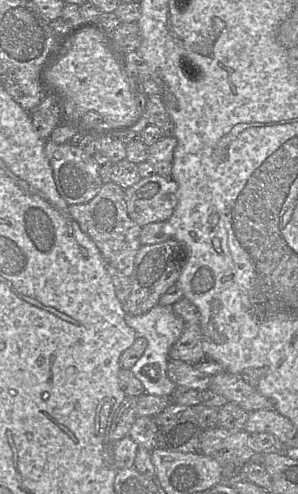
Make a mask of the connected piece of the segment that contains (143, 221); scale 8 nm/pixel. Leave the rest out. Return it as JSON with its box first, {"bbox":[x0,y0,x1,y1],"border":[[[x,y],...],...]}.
{"bbox":[125,174,178,226],"border":[[[154,174],[125,189],[129,217],[139,226],[168,221],[178,203],[178,184],[171,177]]]}

